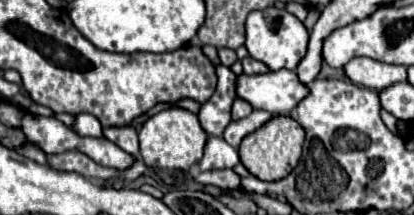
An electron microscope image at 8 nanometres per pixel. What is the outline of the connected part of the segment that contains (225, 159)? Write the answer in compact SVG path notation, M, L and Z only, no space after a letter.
M209 136L205 144L203 158L199 160L199 170L215 170L215 168L233 168L239 164L239 152L229 146L223 138Z

